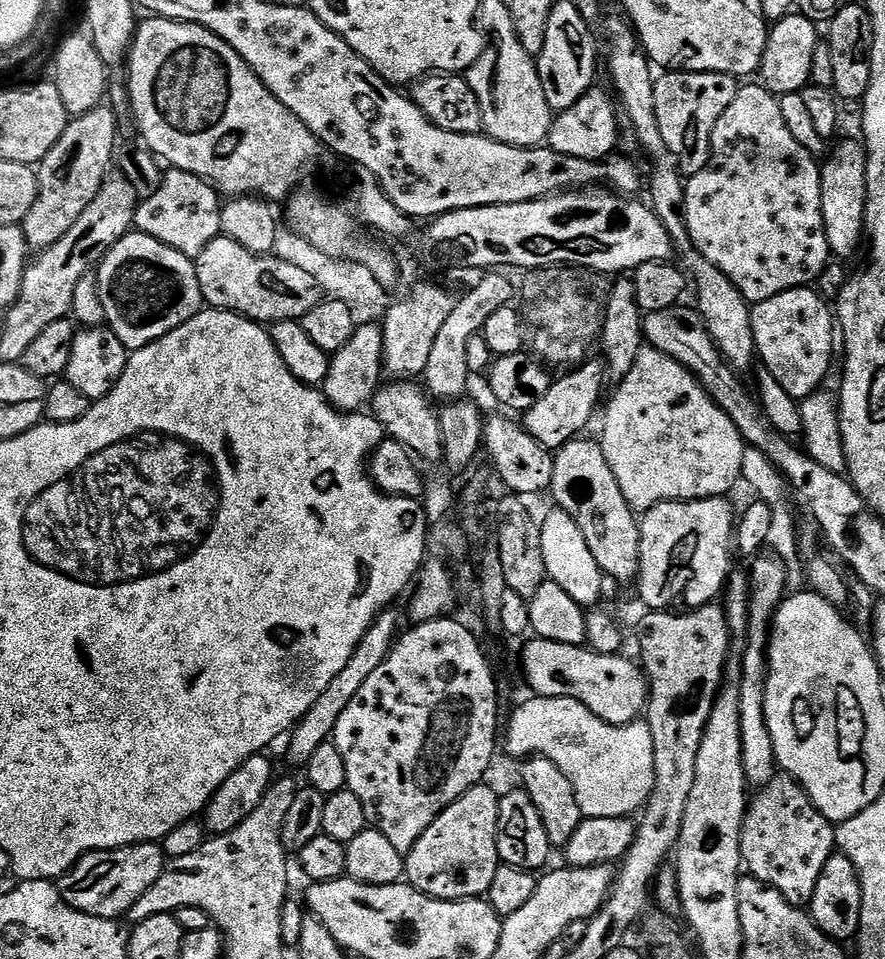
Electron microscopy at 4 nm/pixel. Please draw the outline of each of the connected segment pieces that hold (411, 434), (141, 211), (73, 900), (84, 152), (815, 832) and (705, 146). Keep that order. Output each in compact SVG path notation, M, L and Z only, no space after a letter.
M396 378L388 383L377 389L370 403L372 408L376 407L374 415L378 423L383 426L385 433L421 461L422 459L443 461L445 459L444 428L440 425L441 413L438 408L436 412L437 405L433 397L429 396L419 383L408 378Z
M172 168L165 171L164 181L158 190L137 203L134 228L135 231L145 232L150 238L158 238L158 242L195 258L202 254L202 250L206 250L215 236L221 235L221 207L221 193L208 181L181 168Z
M159 843L131 844L129 848L112 848L108 852L91 852L61 876L58 887L62 898L74 910L98 918L115 920L127 917L130 906L158 882L166 867L166 857Z
M101 106L69 119L62 138L54 142L54 150L50 150L50 154L46 154L46 158L40 161L40 189L34 206L30 206L22 221L24 233L28 236L29 249L43 250L58 242L58 238L62 238L62 234L66 234L66 230L70 230L74 222L78 222L82 210L86 210L86 206L94 202L98 190L102 190L114 168L114 157L118 152L116 121L116 112L108 106Z
M777 774L769 784L763 785L760 792L751 797L744 814L744 825L740 831L740 854L747 871L757 880L768 884L786 898L786 902L797 906L811 905L814 898L814 886L818 886L818 877L822 874L822 866L834 855L836 848L836 828L833 821L826 819L812 805L812 800L804 789L787 774Z
M670 72L656 80L658 130L666 138L666 146L676 155L676 163L684 177L698 174L712 157L712 135L718 118L726 114L726 106L734 102L738 91L737 77L725 72Z

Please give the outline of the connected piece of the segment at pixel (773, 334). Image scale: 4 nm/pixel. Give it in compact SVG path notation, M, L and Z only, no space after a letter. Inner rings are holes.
M805 286L791 288L769 300L752 308L752 325L754 326L754 340L759 359L764 359L763 367L798 402L803 402L808 396L813 396L821 387L820 384L828 376L832 368L832 347L836 344L837 329L834 327L834 312L828 309L828 304L815 292L815 287Z

